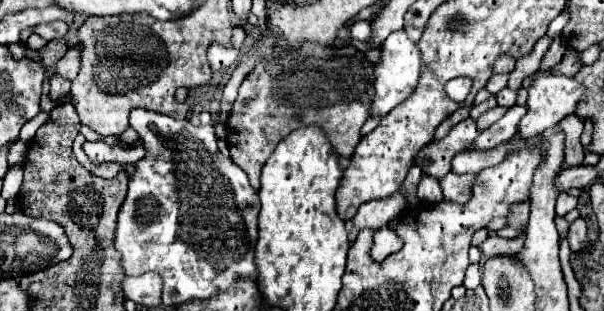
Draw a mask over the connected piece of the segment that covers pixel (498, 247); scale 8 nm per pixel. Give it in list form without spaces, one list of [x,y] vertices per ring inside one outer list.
[[[489,236],[487,240],[483,240],[479,244],[479,250],[483,256],[497,256],[497,254],[517,254],[523,246],[523,238],[513,238],[513,240],[505,240],[499,236]]]

